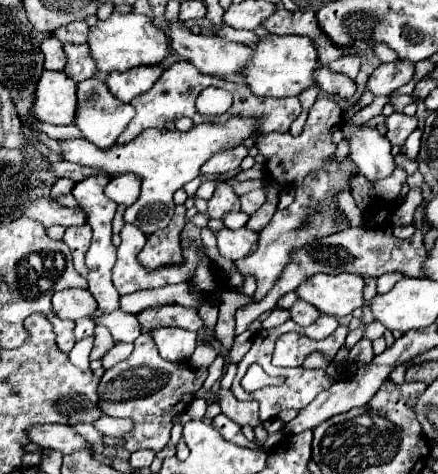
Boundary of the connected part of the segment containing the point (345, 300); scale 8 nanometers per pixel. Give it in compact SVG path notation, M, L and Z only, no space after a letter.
M314 274L312 278L298 284L298 298L316 306L322 314L348 316L356 308L364 306L362 298L364 278L354 274Z

